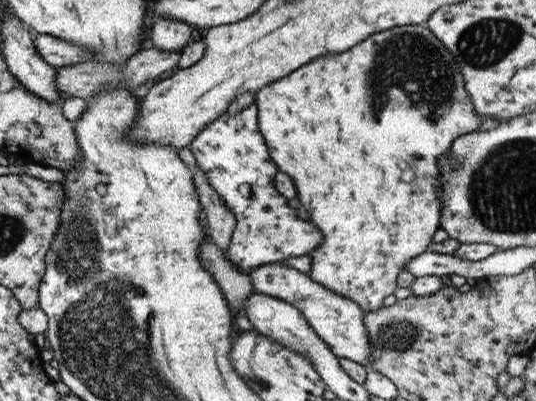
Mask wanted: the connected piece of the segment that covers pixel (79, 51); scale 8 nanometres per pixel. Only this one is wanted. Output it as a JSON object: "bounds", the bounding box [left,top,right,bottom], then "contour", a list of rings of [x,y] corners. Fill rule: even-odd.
{"bounds":[33,33,91,68],"contour":[[[35,33],[33,39],[33,47],[39,53],[41,61],[45,61],[54,68],[91,60],[91,53],[87,49],[79,45],[71,45],[58,37]]]}

